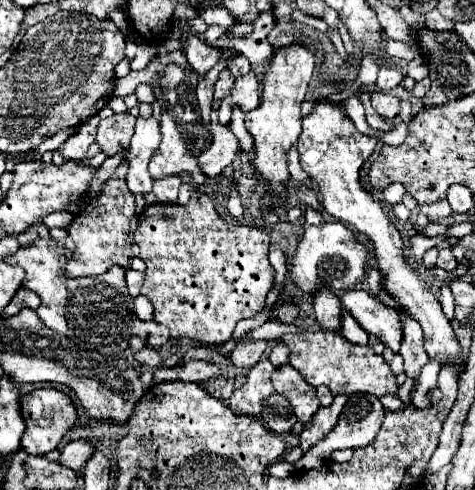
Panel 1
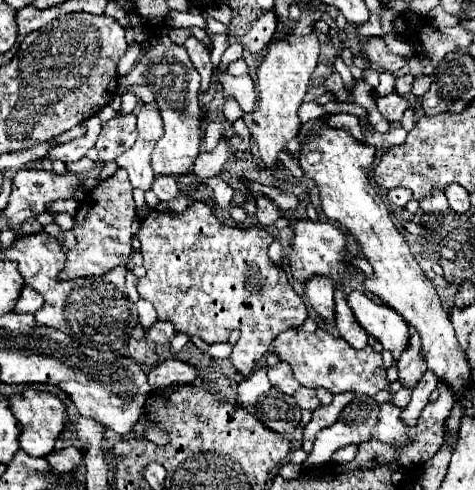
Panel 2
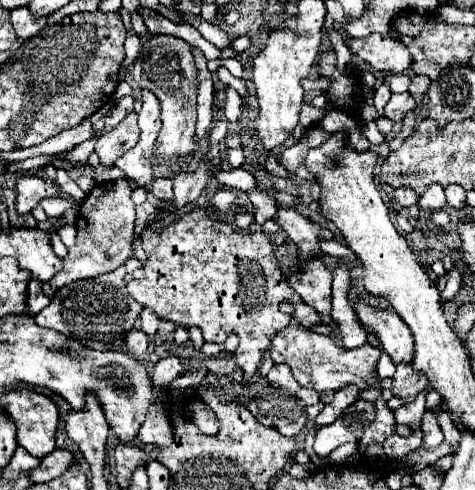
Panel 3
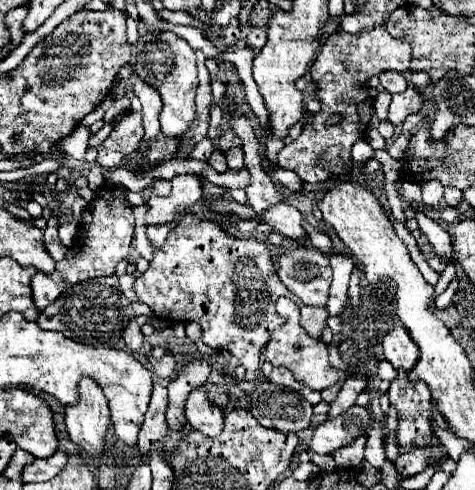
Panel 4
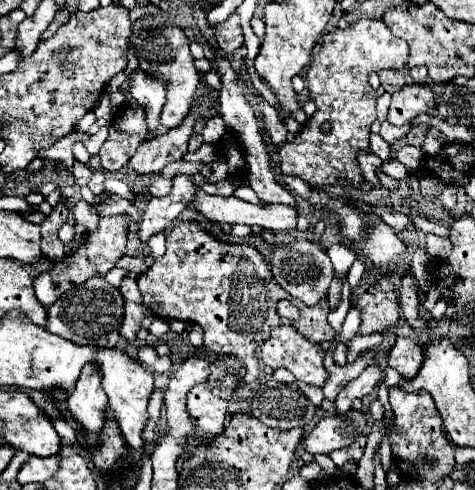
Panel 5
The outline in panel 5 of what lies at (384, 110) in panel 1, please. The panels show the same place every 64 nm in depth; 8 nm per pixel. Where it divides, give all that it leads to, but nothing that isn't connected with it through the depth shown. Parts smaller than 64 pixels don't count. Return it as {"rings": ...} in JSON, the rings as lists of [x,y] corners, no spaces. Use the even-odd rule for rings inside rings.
{"rings":[[[404,84],[400,92],[392,94],[388,122],[396,126],[410,124],[416,116],[426,114],[428,110],[436,108],[436,96],[430,86],[422,84]]]}

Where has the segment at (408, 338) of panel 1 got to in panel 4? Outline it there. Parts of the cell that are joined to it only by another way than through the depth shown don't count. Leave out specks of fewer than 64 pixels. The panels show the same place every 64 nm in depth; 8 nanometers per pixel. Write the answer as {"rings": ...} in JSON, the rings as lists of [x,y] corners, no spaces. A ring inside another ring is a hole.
{"rings":[[[398,372],[398,378],[394,382],[390,382],[390,390],[388,390],[388,398],[390,404],[398,410],[398,428],[396,428],[396,444],[400,444],[402,452],[410,452],[414,448],[426,448],[426,446],[440,446],[442,448],[442,458],[438,460],[428,460],[428,466],[436,466],[442,460],[448,458],[446,448],[438,442],[438,438],[432,432],[432,398],[428,392],[426,384],[408,384],[408,374],[406,372]]]}

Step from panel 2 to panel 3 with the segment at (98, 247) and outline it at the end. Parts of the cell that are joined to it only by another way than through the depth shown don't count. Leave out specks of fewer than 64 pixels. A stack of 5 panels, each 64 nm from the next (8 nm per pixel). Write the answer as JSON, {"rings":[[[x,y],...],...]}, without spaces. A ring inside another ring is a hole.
{"rings":[[[126,180],[104,184],[102,190],[92,188],[92,192],[84,198],[80,204],[80,210],[76,214],[76,244],[68,250],[62,270],[52,276],[48,282],[40,282],[32,278],[28,282],[28,308],[32,314],[38,314],[42,308],[46,308],[62,286],[68,286],[76,280],[88,280],[96,278],[100,274],[116,270],[120,264],[124,264],[132,256],[132,242],[134,242],[134,202],[130,198],[132,188]]]}

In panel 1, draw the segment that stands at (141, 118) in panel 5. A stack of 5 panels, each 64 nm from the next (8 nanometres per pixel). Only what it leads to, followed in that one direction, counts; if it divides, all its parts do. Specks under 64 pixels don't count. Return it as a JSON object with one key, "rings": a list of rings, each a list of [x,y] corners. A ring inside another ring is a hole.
{"rings":[[[128,112],[114,114],[106,120],[102,120],[98,126],[98,138],[96,138],[100,150],[106,156],[114,156],[114,154],[126,150],[132,140],[134,124],[136,124],[136,118]]]}

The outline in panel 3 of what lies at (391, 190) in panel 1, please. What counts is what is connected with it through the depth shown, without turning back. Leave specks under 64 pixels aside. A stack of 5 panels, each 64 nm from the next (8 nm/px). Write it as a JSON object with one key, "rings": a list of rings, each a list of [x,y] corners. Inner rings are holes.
{"rings":[[[404,186],[396,188],[396,190],[392,192],[392,198],[394,198],[394,202],[396,202],[398,206],[414,206],[414,204],[418,204],[418,200],[420,200],[420,196],[418,196],[412,188],[404,188]]]}

